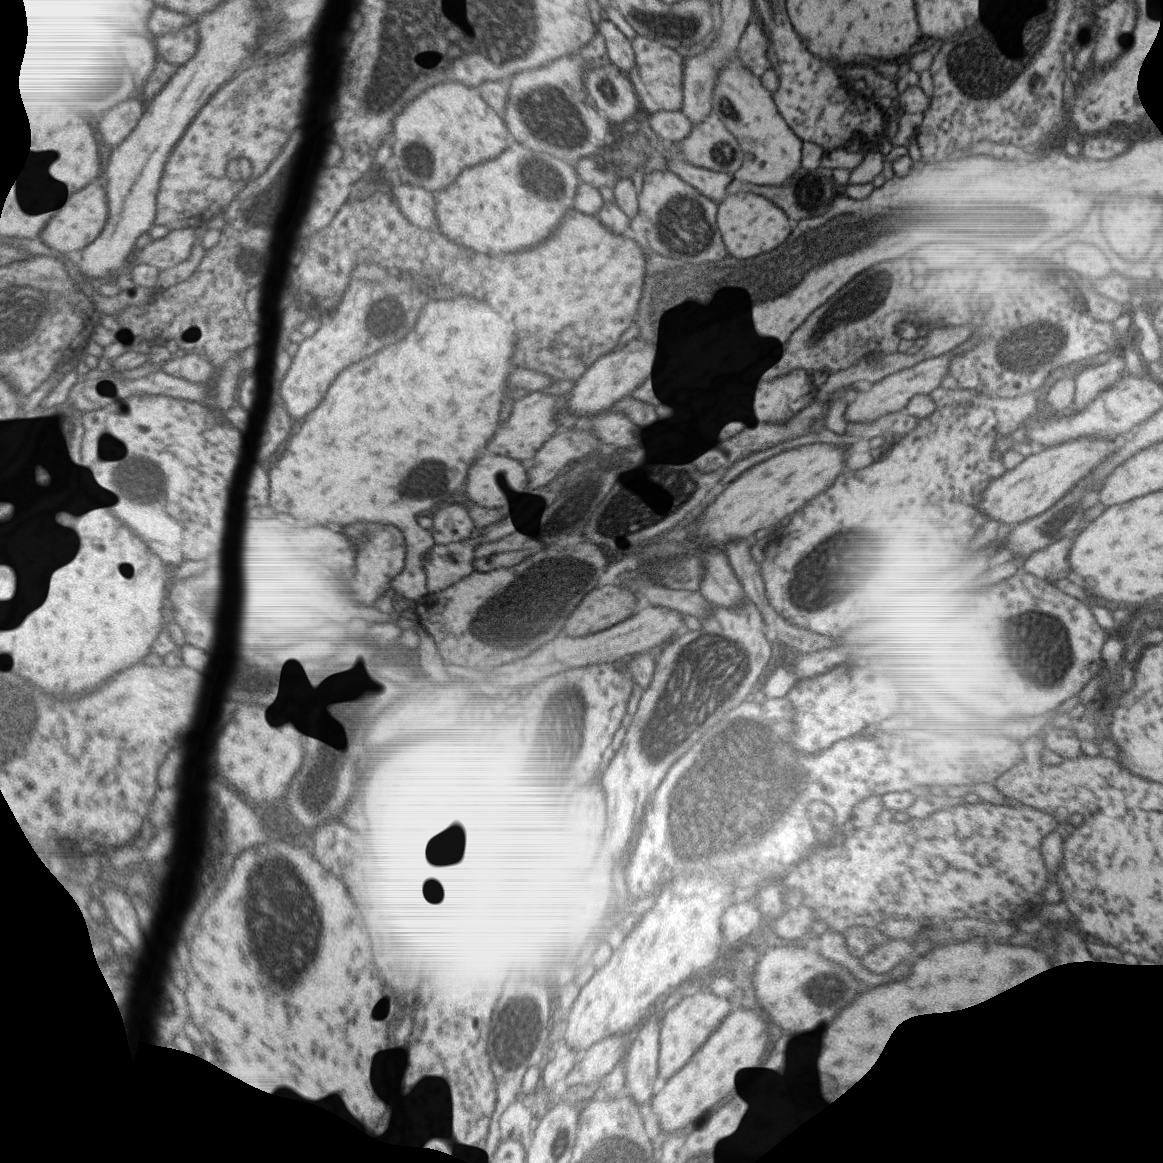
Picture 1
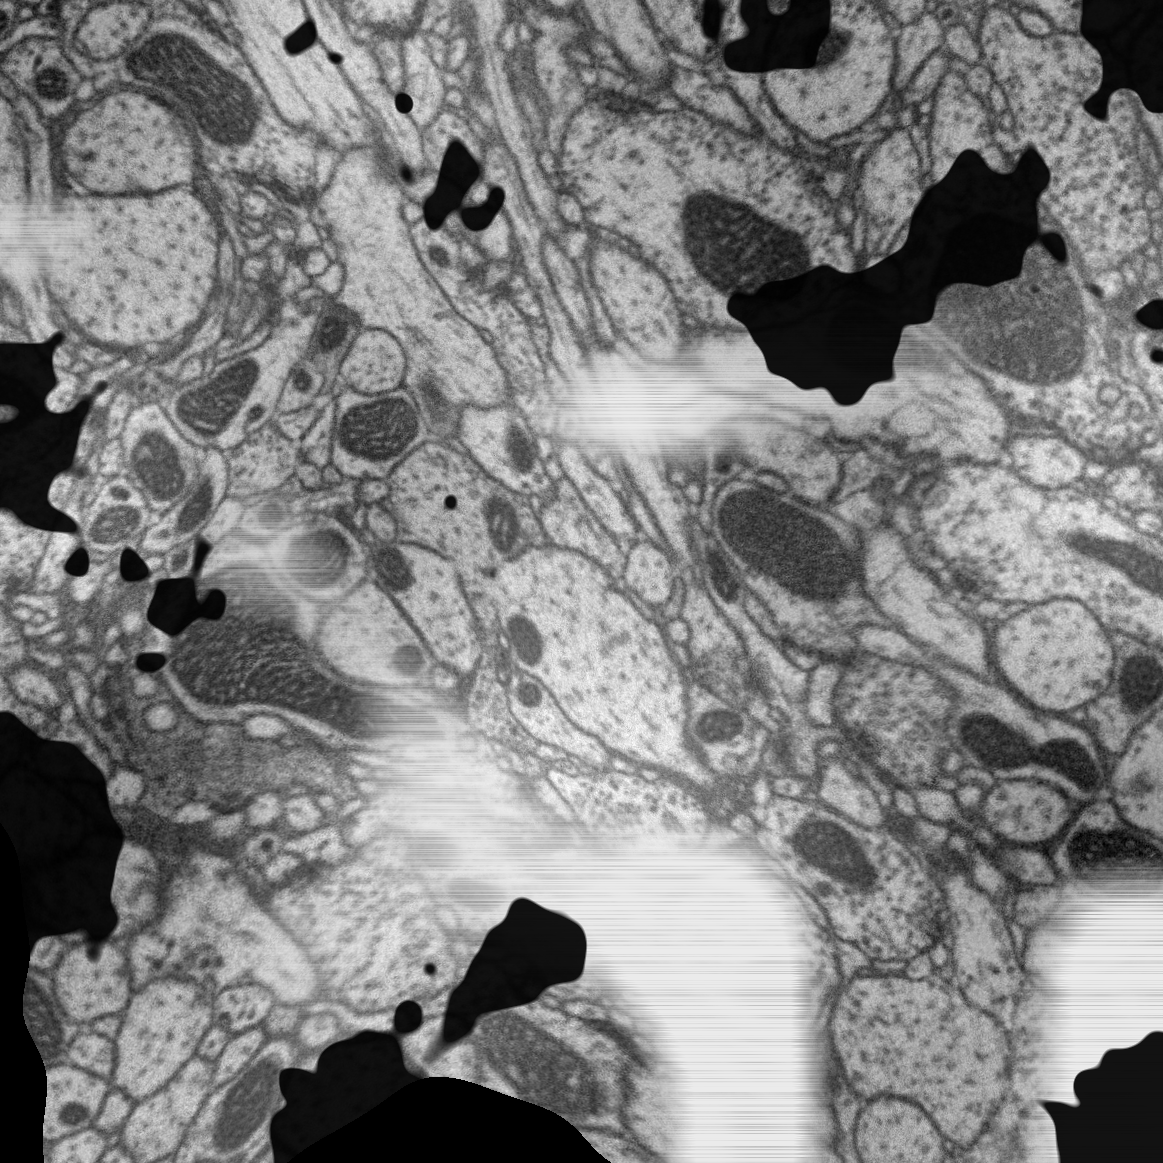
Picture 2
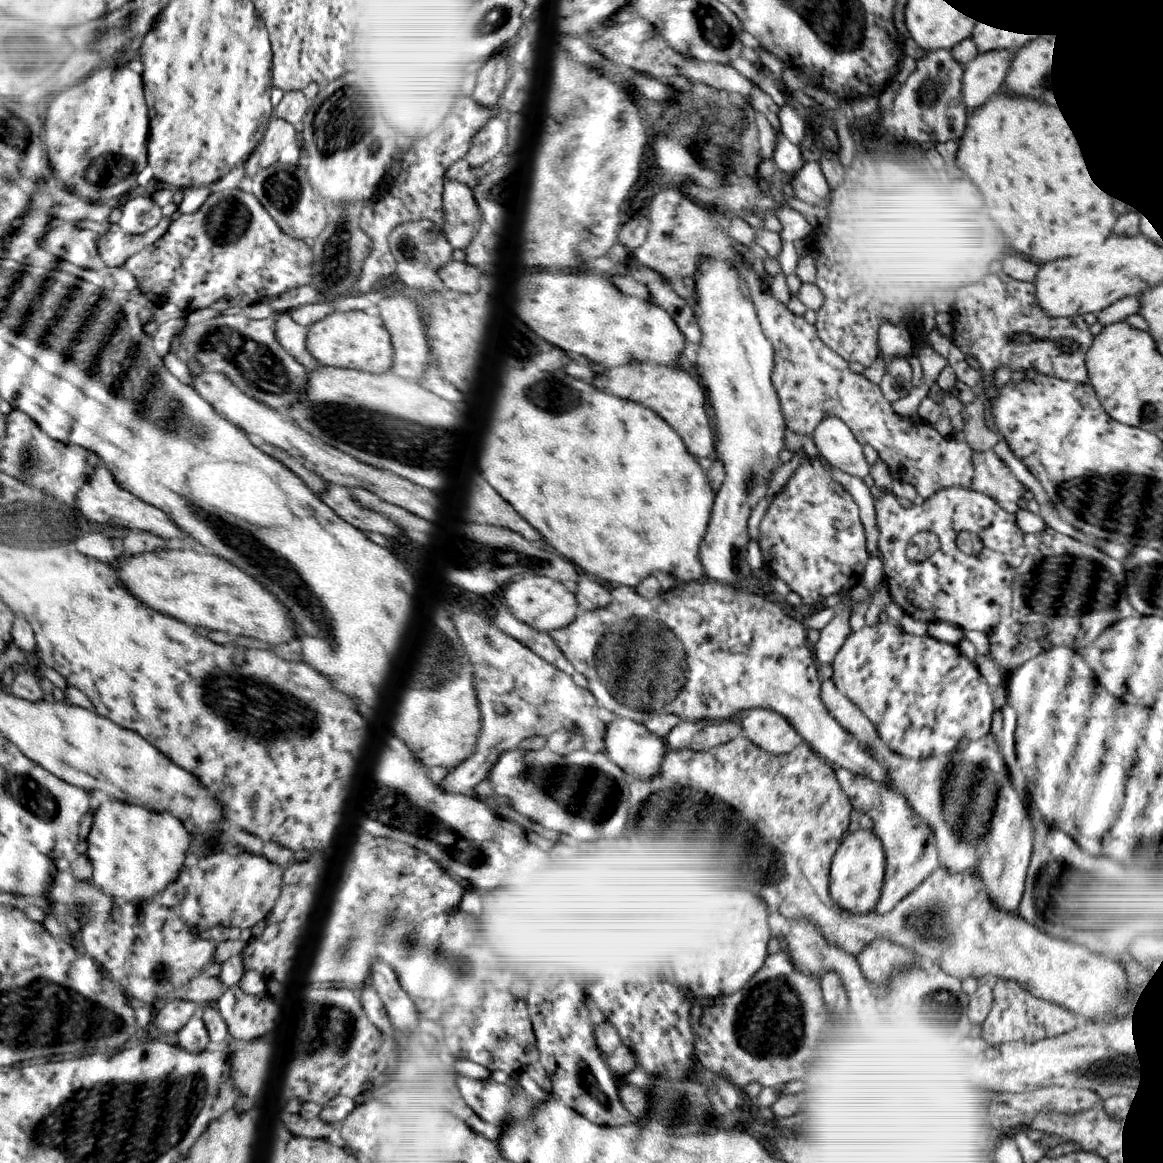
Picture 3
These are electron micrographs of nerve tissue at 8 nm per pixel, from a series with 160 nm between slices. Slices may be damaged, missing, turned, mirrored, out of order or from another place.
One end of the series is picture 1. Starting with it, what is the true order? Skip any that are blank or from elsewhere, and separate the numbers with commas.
1, 2, 3

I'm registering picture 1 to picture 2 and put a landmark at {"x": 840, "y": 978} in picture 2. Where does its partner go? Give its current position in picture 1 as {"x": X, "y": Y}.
{"x": 152, "y": 548}

